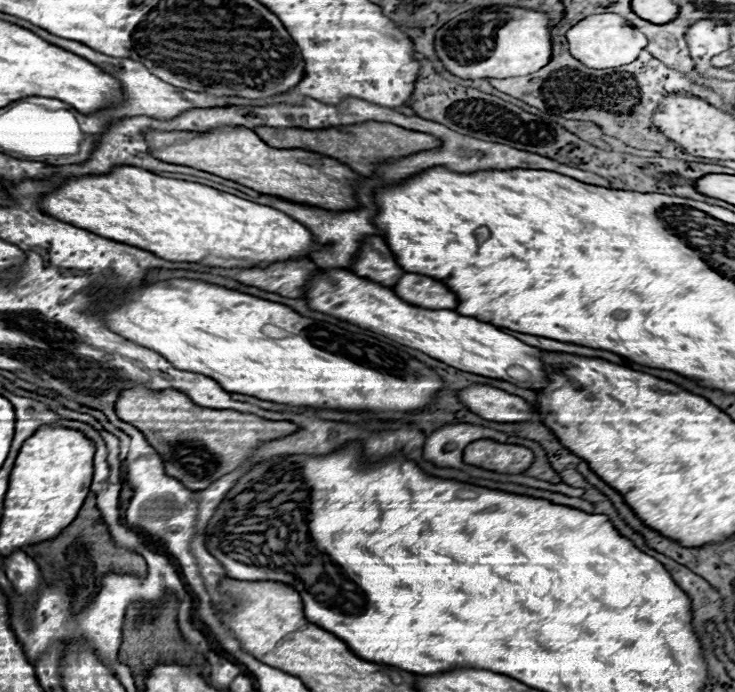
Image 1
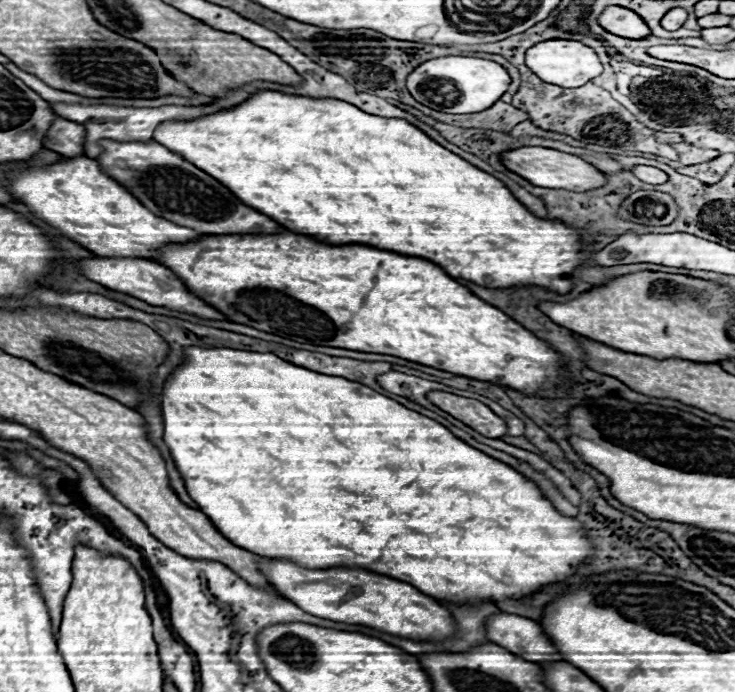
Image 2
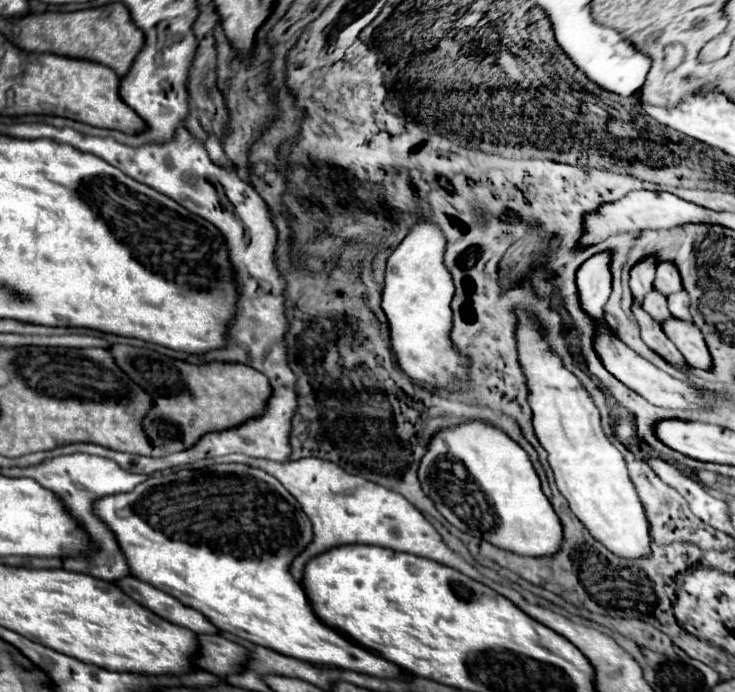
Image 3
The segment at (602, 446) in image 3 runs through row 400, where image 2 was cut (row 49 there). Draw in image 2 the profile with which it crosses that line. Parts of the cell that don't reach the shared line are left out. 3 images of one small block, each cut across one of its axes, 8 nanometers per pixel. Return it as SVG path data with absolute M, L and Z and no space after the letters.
M544 40L544 42L538 42L536 46L532 46L526 52L526 66L536 76L540 76L544 82L556 84L562 88L578 88L578 86L582 86L582 84L586 84L592 78L602 74L602 64L600 64L598 54L590 46L576 42L576 40Z

